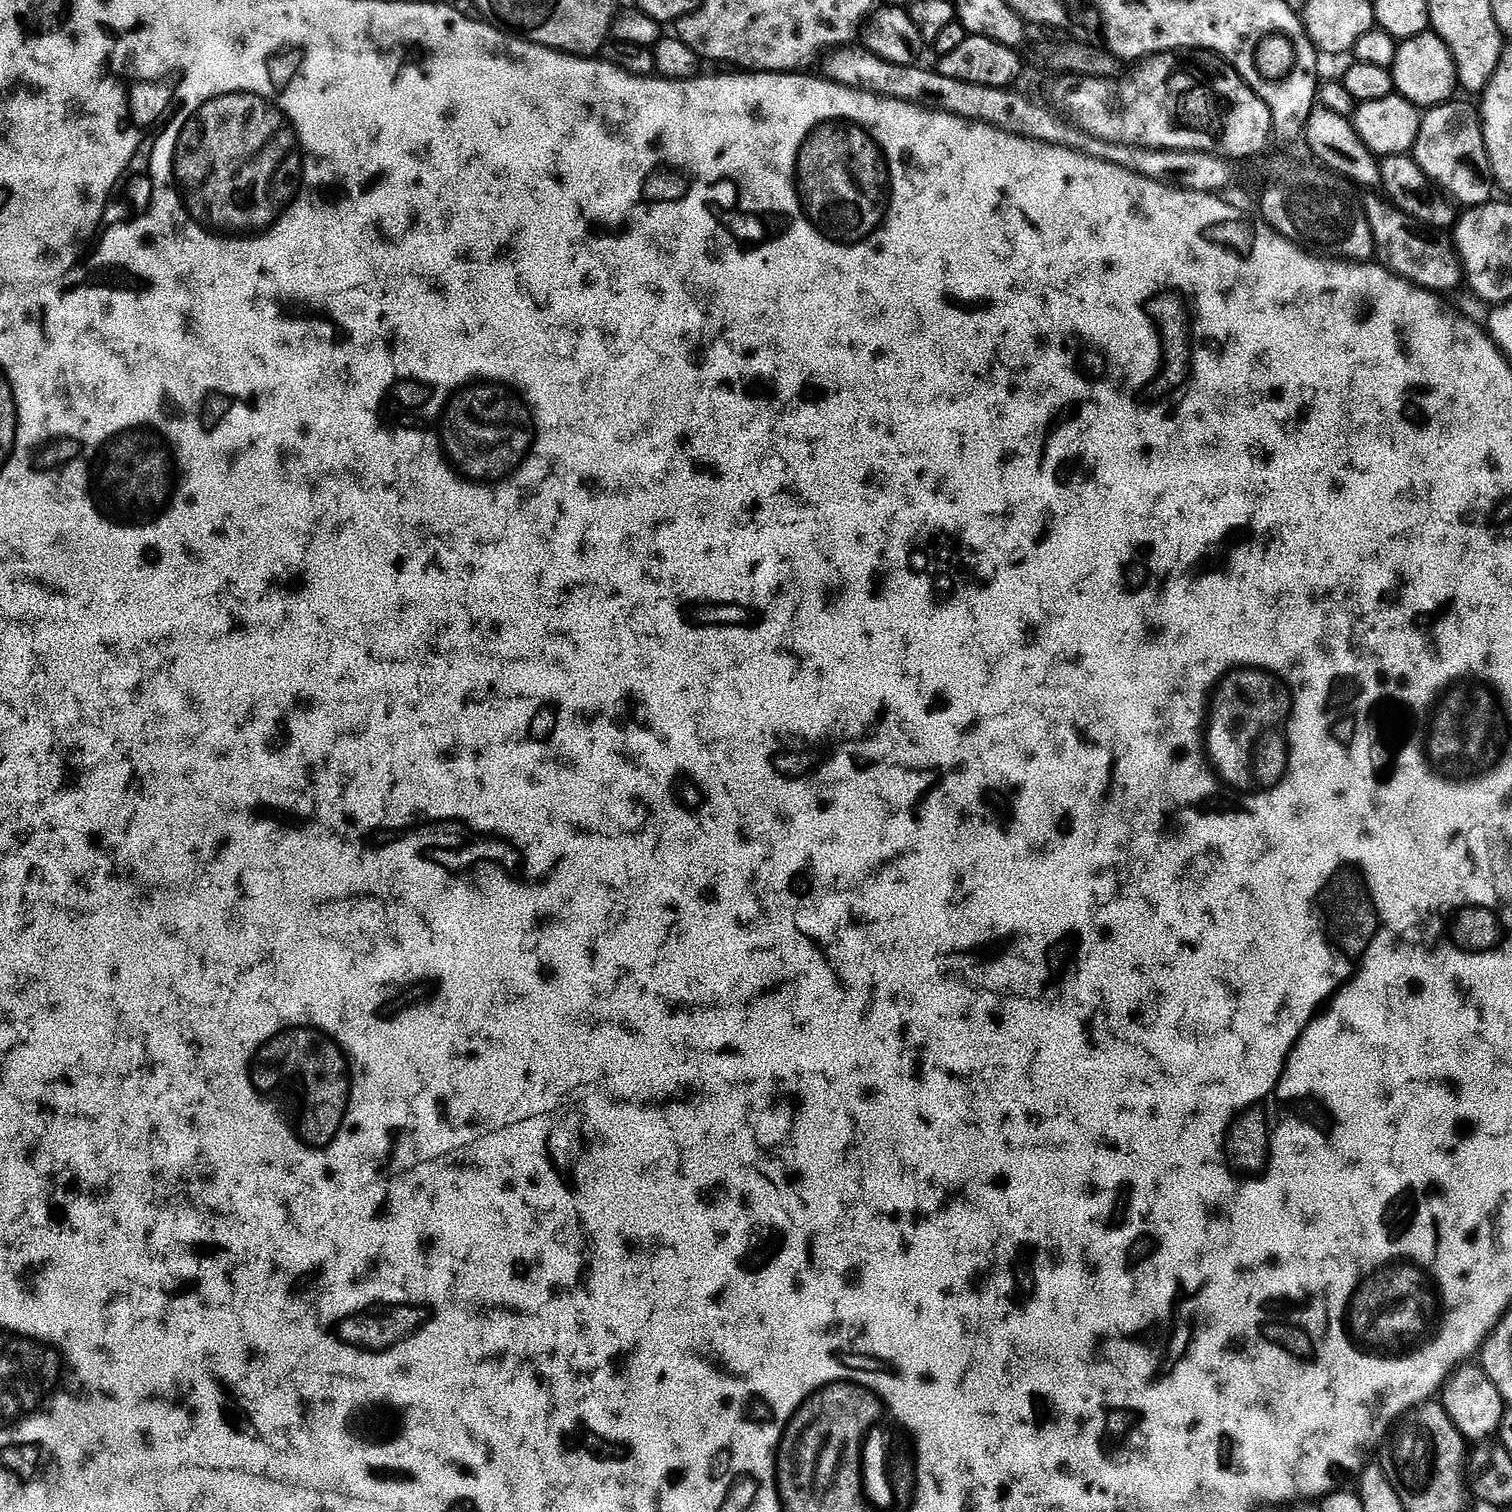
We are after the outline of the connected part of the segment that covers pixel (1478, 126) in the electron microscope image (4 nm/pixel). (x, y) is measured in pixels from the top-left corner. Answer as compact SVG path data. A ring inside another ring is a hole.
M1456 103L1437 104L1421 115L1414 159L1426 178L1445 197L1451 198L1461 209L1467 210L1493 203L1492 191L1497 191L1498 185L1492 174L1490 154L1484 141L1484 125L1477 109L1468 104Z

